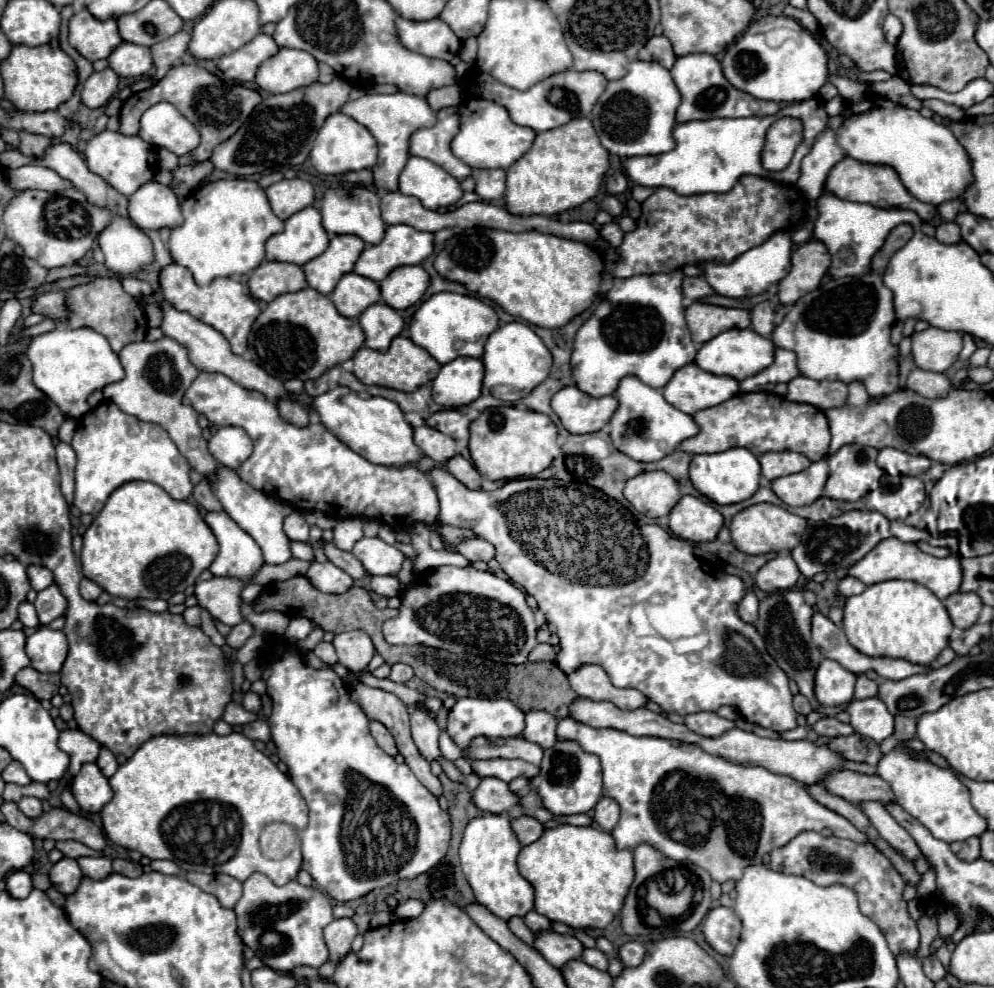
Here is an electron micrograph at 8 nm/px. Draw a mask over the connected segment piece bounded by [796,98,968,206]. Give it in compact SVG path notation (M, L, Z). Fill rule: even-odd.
M864 98L846 104L838 116L832 116L826 130L816 136L812 150L802 160L796 188L806 198L816 200L824 190L830 168L848 156L858 162L894 168L914 198L934 206L960 196L964 182L968 182L968 154L964 154L950 128L886 98Z

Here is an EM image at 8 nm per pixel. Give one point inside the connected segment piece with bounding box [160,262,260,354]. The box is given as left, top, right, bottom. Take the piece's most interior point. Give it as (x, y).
(224, 305)

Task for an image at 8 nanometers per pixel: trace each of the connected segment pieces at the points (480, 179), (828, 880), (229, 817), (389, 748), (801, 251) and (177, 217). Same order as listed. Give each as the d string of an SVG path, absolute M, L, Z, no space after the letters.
M476 170L474 172L474 180L476 180L476 194L486 200L498 200L504 196L504 180L506 180L506 172L504 170Z
M800 832L792 842L770 852L770 866L774 872L796 874L812 880L818 886L842 884L852 888L860 900L860 912L868 916L888 940L892 954L916 954L920 948L920 932L916 920L908 914L908 904L902 898L906 882L896 874L894 866L870 842L854 842L836 836L822 836L818 832Z
M244 734L230 736L156 736L136 750L110 778L114 798L100 812L106 836L128 850L138 850L150 860L172 860L182 870L204 874L228 874L240 882L254 872L266 874L284 886L302 866L300 832L308 824L308 806L292 780L276 764L254 748Z
M370 722L370 732L376 740L376 744L388 754L388 756L396 756L398 754L398 748L396 748L396 742L392 738L392 734L388 732L388 728L380 722Z
M808 240L806 244L800 244L792 254L792 268L790 268L788 276L778 282L780 302L782 304L794 304L800 296L808 294L808 290L814 290L820 284L822 276L826 274L828 266L830 266L830 254L828 254L826 246L820 240Z
M156 180L142 184L128 198L128 216L142 230L174 228L182 222L176 194L170 186L164 186Z

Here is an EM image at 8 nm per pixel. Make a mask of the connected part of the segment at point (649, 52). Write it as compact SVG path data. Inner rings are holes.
M652 36L652 38L646 42L646 46L642 48L640 58L642 58L642 56L660 62L660 64L662 64L664 68L668 68L668 70L670 70L670 68L674 66L674 62L676 62L676 54L674 54L672 44L670 44L670 40L668 40L666 36Z

